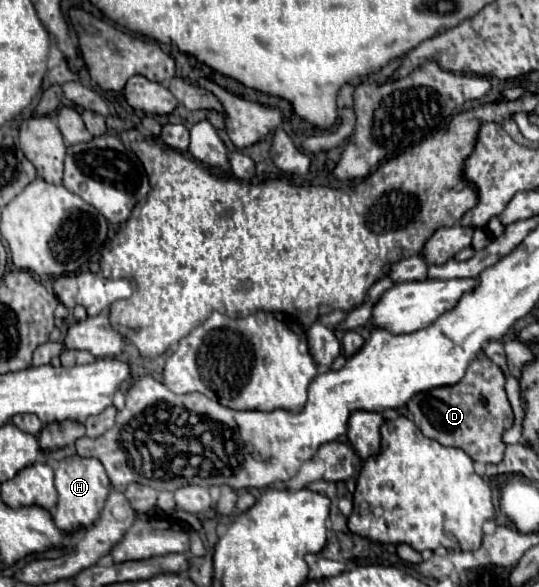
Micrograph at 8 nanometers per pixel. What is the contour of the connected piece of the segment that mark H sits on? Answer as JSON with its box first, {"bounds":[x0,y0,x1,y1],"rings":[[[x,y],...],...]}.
{"bounds":[53,455,109,533],"rings":[[[79,455],[65,457],[57,463],[55,487],[59,491],[59,503],[53,511],[53,521],[61,531],[67,533],[77,529],[89,529],[103,511],[103,505],[109,497],[109,479],[103,465],[97,459],[83,459]]]}

